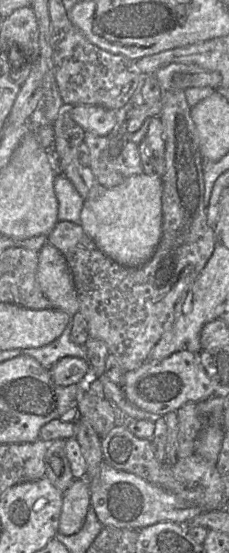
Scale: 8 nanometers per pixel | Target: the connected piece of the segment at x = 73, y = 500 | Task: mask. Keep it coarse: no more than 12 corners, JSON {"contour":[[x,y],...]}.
{"contour":[[74,479],[63,493],[58,531],[83,527],[91,496],[86,479]]}

